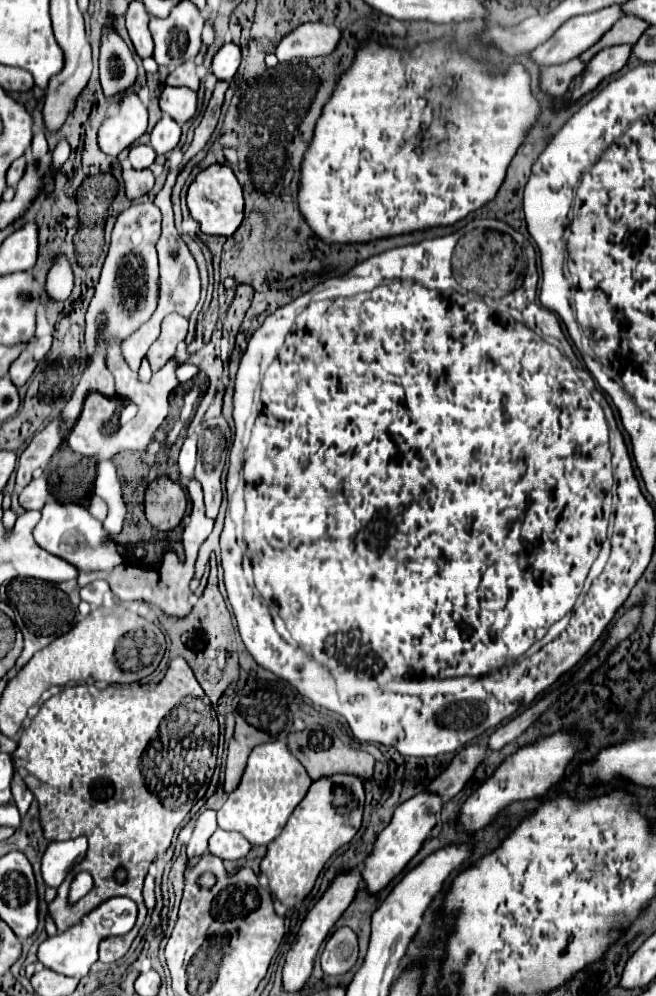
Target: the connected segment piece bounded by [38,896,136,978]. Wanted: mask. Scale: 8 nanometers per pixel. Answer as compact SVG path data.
M120 896L110 898L104 904L100 904L96 910L86 914L80 924L68 928L62 934L46 938L38 948L38 960L54 972L60 972L64 976L82 978L82 976L88 974L90 966L98 960L98 942L100 942L100 938L126 934L134 928L134 924L136 924L136 904L132 900L120 898Z

